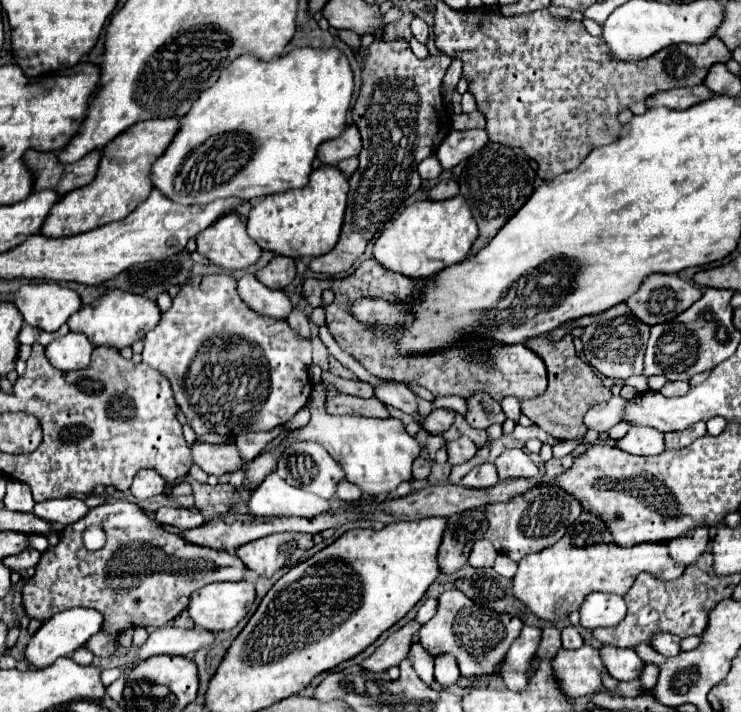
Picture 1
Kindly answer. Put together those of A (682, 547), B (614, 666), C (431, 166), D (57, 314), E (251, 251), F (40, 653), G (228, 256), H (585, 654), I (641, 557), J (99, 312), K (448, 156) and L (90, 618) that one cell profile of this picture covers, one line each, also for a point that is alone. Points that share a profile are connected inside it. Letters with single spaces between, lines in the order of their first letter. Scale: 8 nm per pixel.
A
B
C
D
E G
F L
H
I
J
K

